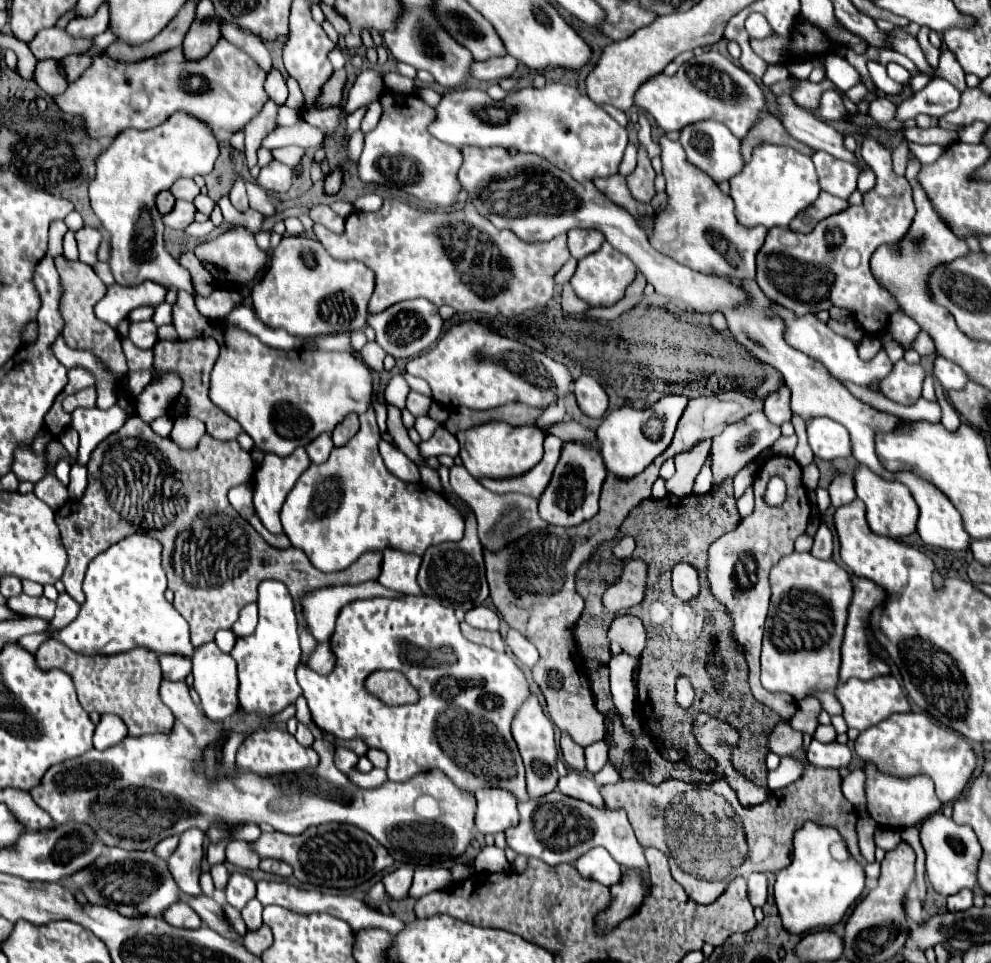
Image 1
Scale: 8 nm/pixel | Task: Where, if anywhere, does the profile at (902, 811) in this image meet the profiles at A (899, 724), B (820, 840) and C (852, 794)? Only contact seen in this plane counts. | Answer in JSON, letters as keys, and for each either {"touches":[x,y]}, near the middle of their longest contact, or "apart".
{"A":{"touches":[909,776]},"B":"apart","C":{"touches":[864,788]}}

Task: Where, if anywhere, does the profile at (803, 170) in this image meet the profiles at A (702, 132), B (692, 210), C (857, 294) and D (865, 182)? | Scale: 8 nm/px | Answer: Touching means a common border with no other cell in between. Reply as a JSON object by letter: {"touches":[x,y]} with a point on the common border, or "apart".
{"A":{"touches":[737,173]},"B":{"touches":[740,222]},"C":{"touches":[779,226]},"D":"apart"}

